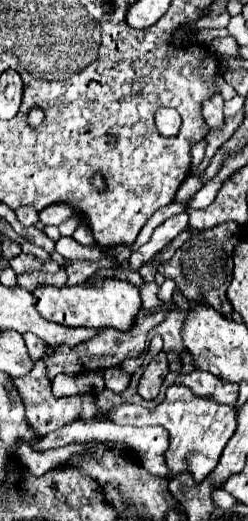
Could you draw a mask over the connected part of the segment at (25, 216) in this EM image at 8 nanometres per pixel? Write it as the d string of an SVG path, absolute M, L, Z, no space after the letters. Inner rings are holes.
M20 206L18 210L16 210L16 216L18 216L18 220L24 224L24 226L32 226L32 224L36 224L40 218L38 218L38 210L34 210L32 206Z

